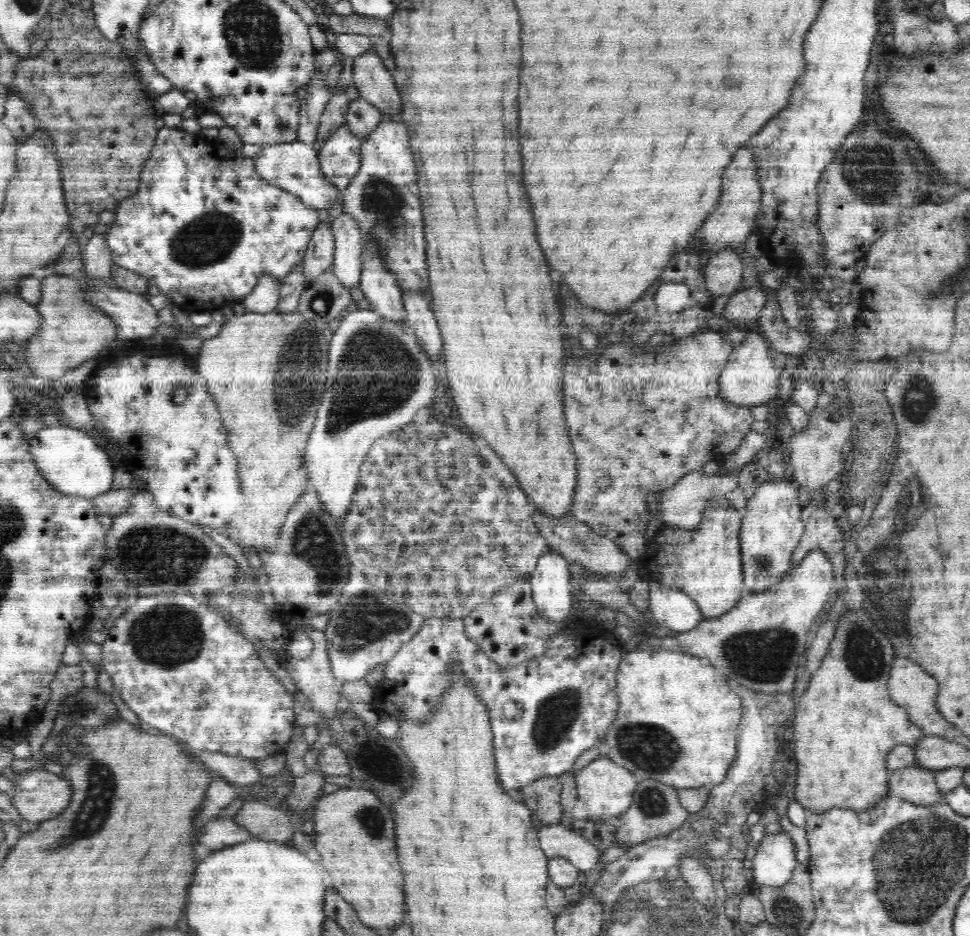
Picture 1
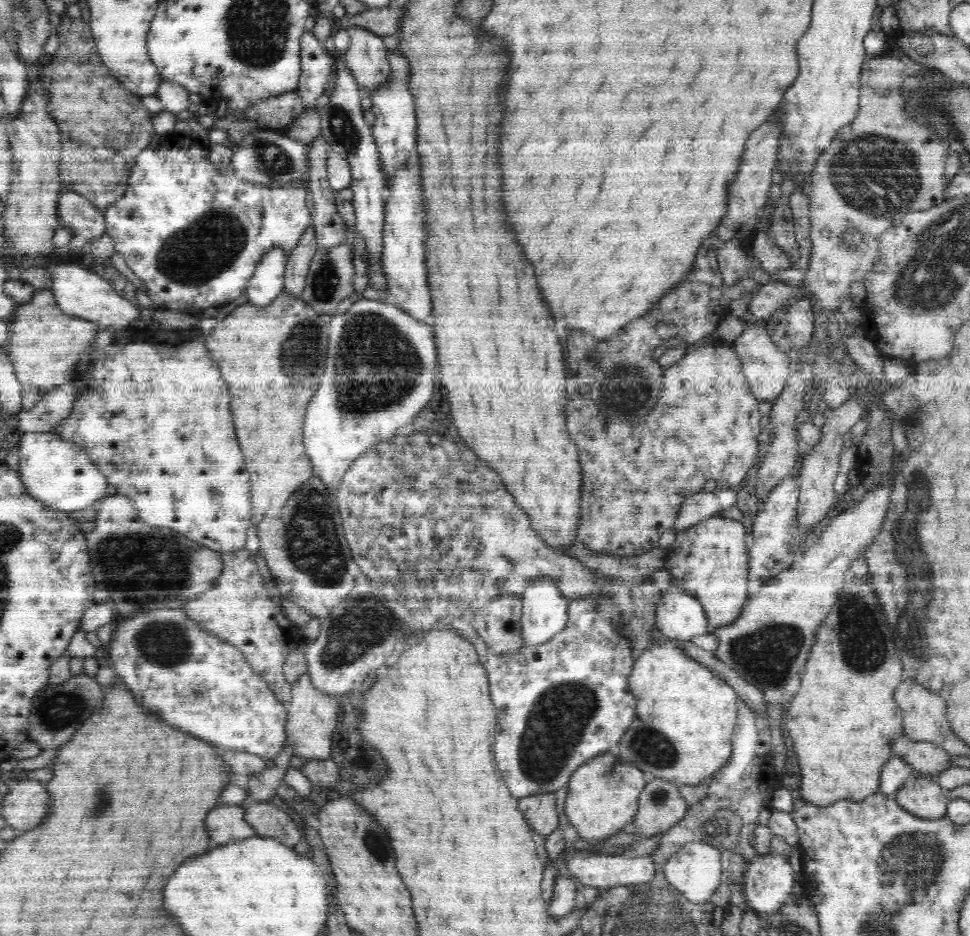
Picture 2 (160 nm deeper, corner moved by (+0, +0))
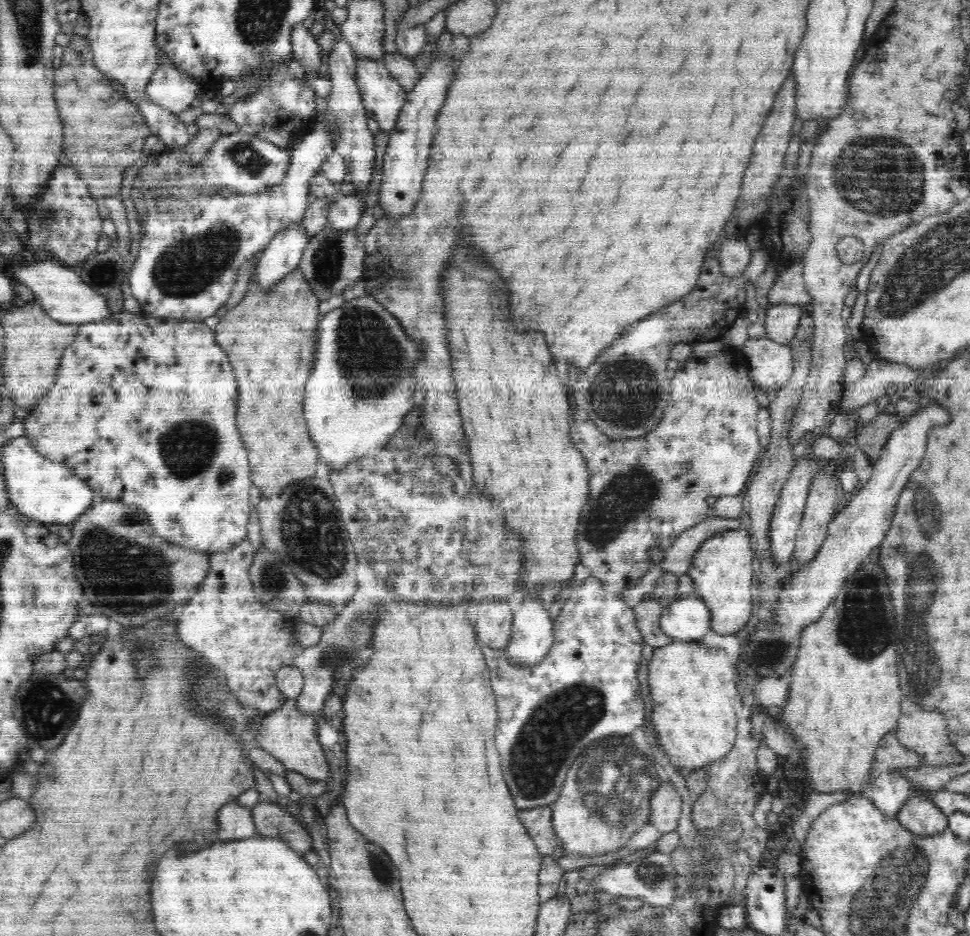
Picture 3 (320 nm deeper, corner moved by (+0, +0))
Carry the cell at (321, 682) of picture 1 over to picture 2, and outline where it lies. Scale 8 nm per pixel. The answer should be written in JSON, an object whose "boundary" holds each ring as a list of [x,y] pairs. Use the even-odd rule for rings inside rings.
{"boundary":[[[304,672],[302,678],[298,678],[291,685],[291,699],[288,702],[287,712],[288,720],[286,724],[286,742],[285,746],[291,746],[291,756],[302,756],[305,760],[328,760],[331,758],[331,748],[333,741],[333,730],[339,718],[339,701],[334,694],[324,694],[314,688],[310,675]]]}

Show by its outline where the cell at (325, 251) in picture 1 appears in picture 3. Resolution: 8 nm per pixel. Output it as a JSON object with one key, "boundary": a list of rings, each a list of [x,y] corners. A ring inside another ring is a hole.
{"boundary":[[[342,195],[328,208],[328,226],[334,233],[347,233],[358,226],[360,217],[365,213],[360,197]]]}

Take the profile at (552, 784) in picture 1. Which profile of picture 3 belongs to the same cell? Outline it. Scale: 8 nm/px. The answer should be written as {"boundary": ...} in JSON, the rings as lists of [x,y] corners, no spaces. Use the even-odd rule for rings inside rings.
{"boundary":[[[551,804],[526,810],[518,809],[517,817],[520,822],[523,822],[527,833],[531,835],[542,856],[553,855],[558,848],[559,838],[553,831],[552,813]]]}

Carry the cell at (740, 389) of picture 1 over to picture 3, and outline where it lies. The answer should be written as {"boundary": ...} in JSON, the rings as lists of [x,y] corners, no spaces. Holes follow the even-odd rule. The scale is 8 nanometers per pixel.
{"boundary":[[[763,337],[759,339],[749,338],[742,347],[749,378],[752,380],[756,390],[762,389],[769,396],[773,395],[784,383],[791,378],[793,370],[793,356],[790,345],[783,345]]]}

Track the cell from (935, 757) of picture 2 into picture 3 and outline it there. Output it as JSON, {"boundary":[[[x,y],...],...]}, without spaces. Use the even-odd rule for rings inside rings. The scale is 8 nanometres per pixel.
{"boundary":[[[892,731],[885,734],[876,749],[874,765],[877,768],[907,769],[920,767],[922,762],[914,750],[908,750]]]}

